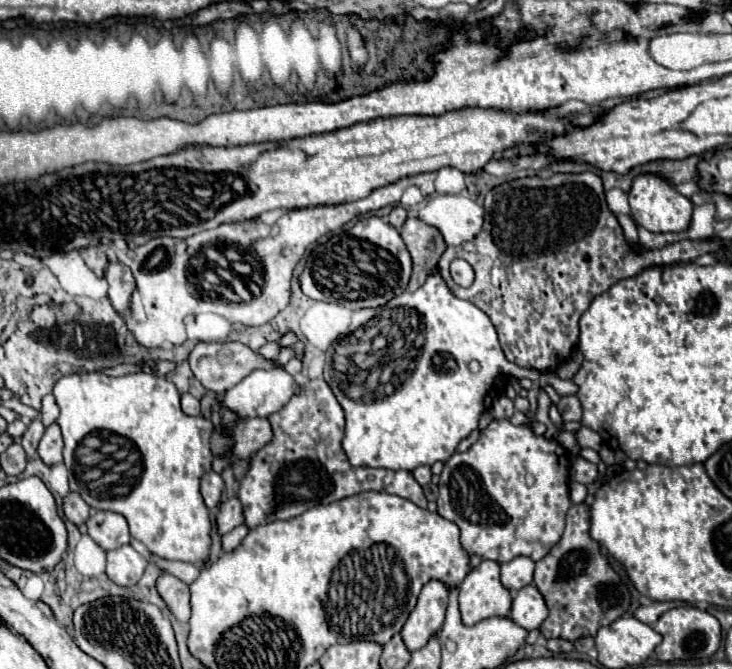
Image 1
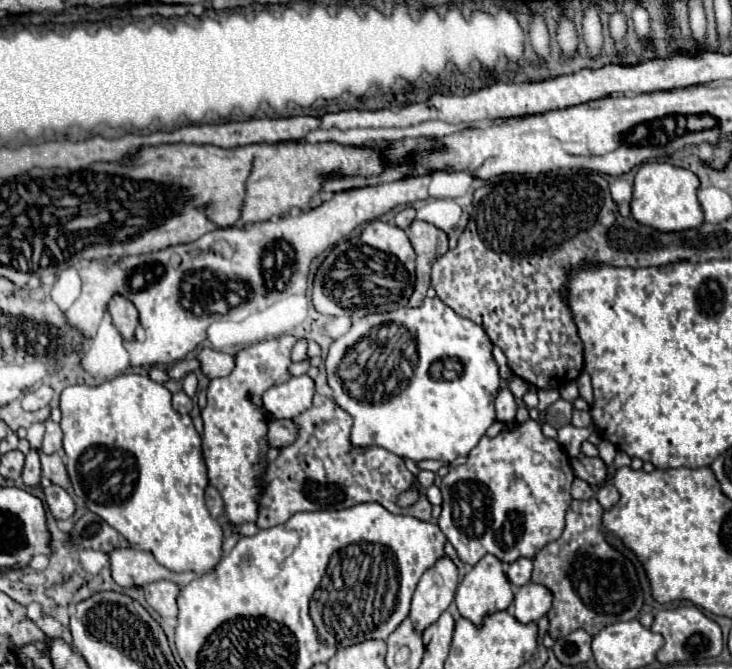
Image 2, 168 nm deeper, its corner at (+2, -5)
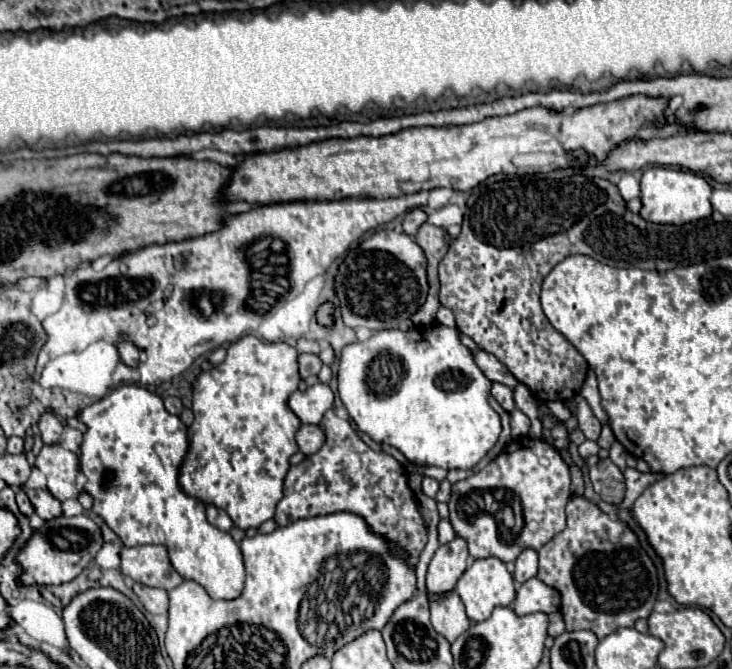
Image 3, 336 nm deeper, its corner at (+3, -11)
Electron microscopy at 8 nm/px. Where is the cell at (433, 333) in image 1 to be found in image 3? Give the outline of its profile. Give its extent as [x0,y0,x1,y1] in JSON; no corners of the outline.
[338,323,502,471]

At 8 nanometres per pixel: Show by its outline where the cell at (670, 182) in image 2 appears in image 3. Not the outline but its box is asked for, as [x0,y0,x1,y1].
[640,167,712,223]

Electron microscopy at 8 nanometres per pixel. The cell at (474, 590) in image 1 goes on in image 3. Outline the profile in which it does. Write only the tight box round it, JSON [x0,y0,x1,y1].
[456,557,514,621]

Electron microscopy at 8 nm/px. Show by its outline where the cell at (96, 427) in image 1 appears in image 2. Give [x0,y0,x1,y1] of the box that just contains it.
[61,373,223,575]

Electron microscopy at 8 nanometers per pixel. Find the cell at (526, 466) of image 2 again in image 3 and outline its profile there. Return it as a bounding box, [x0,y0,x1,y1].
[448,437,572,563]

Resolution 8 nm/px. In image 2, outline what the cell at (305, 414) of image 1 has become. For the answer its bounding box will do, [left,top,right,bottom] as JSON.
[257,395,431,529]

